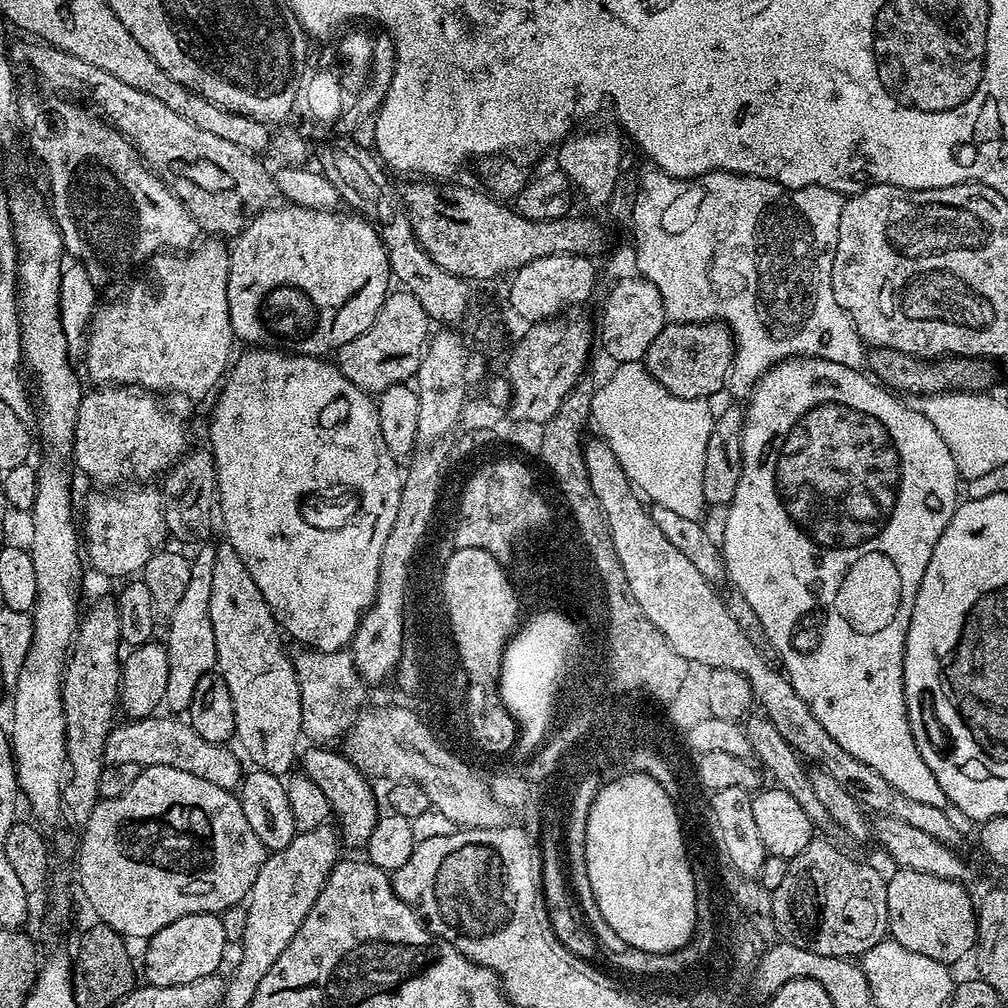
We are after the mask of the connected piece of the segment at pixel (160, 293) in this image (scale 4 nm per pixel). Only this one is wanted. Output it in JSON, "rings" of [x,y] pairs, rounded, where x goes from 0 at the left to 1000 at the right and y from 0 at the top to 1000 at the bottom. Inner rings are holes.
{"rings":[[[214,238],[200,242],[186,252],[151,254],[151,274],[155,278],[163,278],[156,286],[151,282],[143,282],[128,292],[124,302],[100,301],[91,311],[91,320],[85,334],[85,350],[87,349],[87,373],[96,377],[96,382],[134,383],[152,391],[176,389],[179,393],[198,397],[210,384],[211,388],[221,378],[232,353],[232,334],[226,303],[228,250],[227,247],[218,246]]]}

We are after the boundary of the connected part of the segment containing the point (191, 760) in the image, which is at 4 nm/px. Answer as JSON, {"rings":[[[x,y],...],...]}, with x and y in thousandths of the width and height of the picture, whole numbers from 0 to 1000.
{"rings":[[[152,709],[142,714],[128,713],[127,718],[112,721],[107,728],[107,735],[103,738],[103,752],[106,757],[133,756],[140,760],[156,758],[157,760],[173,760],[177,764],[185,764],[185,768],[192,768],[192,764],[220,764],[218,756],[212,752],[220,752],[224,748],[224,740],[216,744],[216,738],[208,740],[196,724],[192,724],[189,717],[172,712],[170,709]]]}

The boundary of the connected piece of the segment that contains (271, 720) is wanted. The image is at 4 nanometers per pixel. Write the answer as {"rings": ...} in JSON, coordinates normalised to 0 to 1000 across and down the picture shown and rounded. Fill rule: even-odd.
{"rings":[[[225,538],[213,541],[212,577],[210,578],[210,616],[212,617],[212,633],[214,634],[214,658],[217,670],[228,685],[234,708],[233,733],[238,734],[242,746],[251,754],[255,763],[271,766],[281,771],[289,767],[290,753],[295,753],[294,733],[299,733],[302,705],[298,699],[298,686],[291,652],[286,651],[282,639],[278,636],[279,624],[274,618],[270,604],[260,593],[260,585],[252,581],[252,573],[244,565],[240,554]]]}

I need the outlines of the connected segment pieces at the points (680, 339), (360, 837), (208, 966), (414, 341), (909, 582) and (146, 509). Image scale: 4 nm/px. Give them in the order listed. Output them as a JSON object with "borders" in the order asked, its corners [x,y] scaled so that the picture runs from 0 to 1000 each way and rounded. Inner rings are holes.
{"borders":[[[[718,319],[693,321],[660,320],[643,344],[641,364],[656,383],[673,395],[698,397],[714,389],[724,377],[728,360],[728,334]]],[[[306,740],[310,742],[301,743],[300,754],[302,750],[302,762],[301,765],[306,769],[309,774],[315,776],[315,780],[319,784],[319,788],[323,788],[323,792],[327,796],[329,801],[329,810],[332,816],[335,818],[336,824],[339,826],[339,833],[342,838],[345,837],[349,841],[357,841],[357,843],[364,842],[365,832],[371,827],[371,821],[375,814],[375,805],[373,806],[373,790],[369,787],[366,771],[362,770],[344,749],[338,748],[337,750],[333,746],[320,746],[320,741],[317,740]]],[[[208,905],[185,907],[185,911],[177,911],[177,915],[169,915],[169,919],[161,919],[157,927],[147,930],[147,941],[143,944],[143,964],[141,960],[142,971],[144,968],[144,973],[153,978],[181,978],[205,968],[213,968],[216,964],[214,959],[223,955],[226,938],[217,908]]],[[[392,287],[381,298],[368,324],[334,346],[333,360],[353,383],[367,391],[376,391],[412,372],[427,333],[427,323],[427,315],[415,296],[405,287]]],[[[783,355],[771,359],[750,378],[748,388],[740,397],[740,420],[732,438],[732,486],[728,486],[728,494],[720,501],[722,513],[718,516],[716,539],[718,565],[721,574],[730,578],[729,586],[734,587],[744,597],[749,609],[752,609],[765,642],[770,647],[774,646],[778,654],[776,663],[786,684],[798,693],[819,728],[823,728],[823,732],[827,732],[827,736],[831,736],[831,740],[835,740],[835,744],[851,756],[857,756],[863,764],[869,764],[883,780],[887,780],[887,784],[899,792],[917,796],[919,800],[937,802],[940,798],[938,788],[935,780],[931,780],[931,772],[927,772],[923,760],[919,760],[901,715],[901,701],[897,695],[897,642],[915,569],[919,569],[923,550],[935,526],[938,526],[950,499],[950,469],[942,450],[942,442],[935,438],[935,431],[927,427],[925,420],[900,400],[896,401],[893,398],[896,396],[890,395],[868,376],[860,372],[857,374],[857,371],[856,368],[822,357]]],[[[95,488],[87,497],[83,500],[83,520],[81,516],[81,526],[85,531],[85,556],[92,560],[99,567],[104,567],[107,571],[125,571],[129,567],[135,567],[131,569],[142,568],[145,558],[153,551],[154,548],[160,543],[159,540],[163,536],[163,528],[165,529],[165,508],[159,500],[155,497],[155,492],[151,488]]]]}

